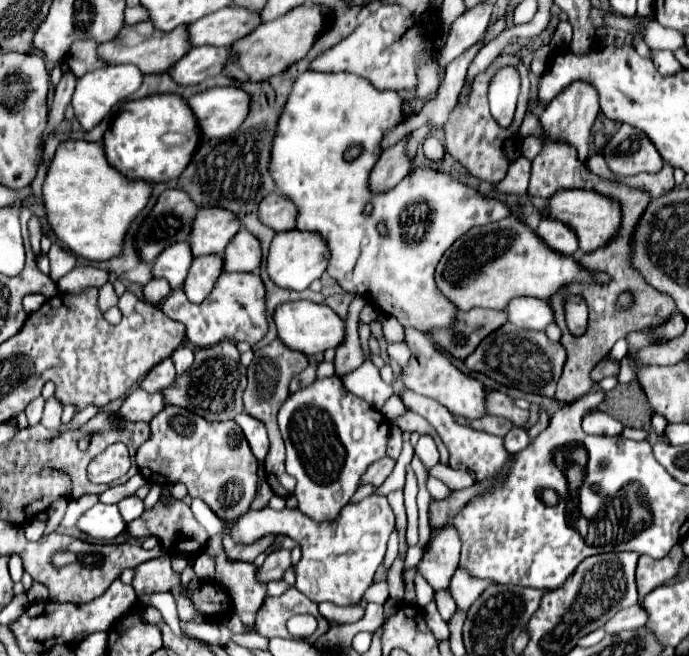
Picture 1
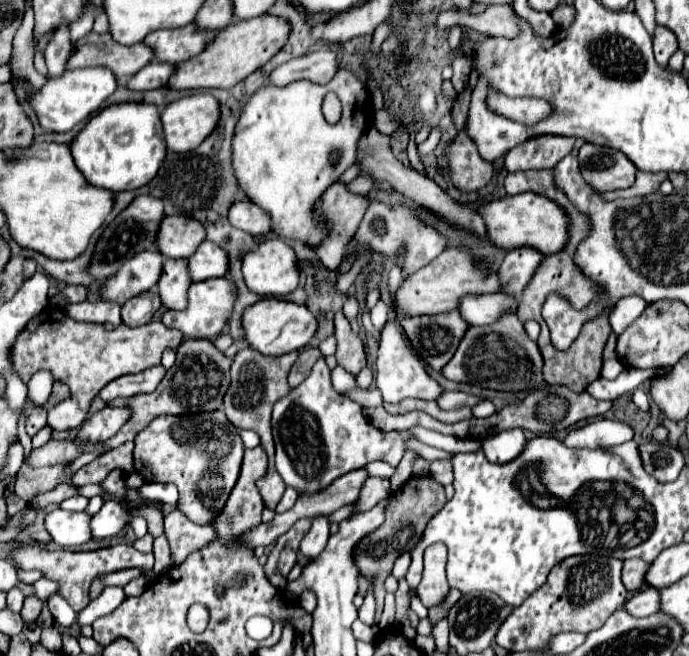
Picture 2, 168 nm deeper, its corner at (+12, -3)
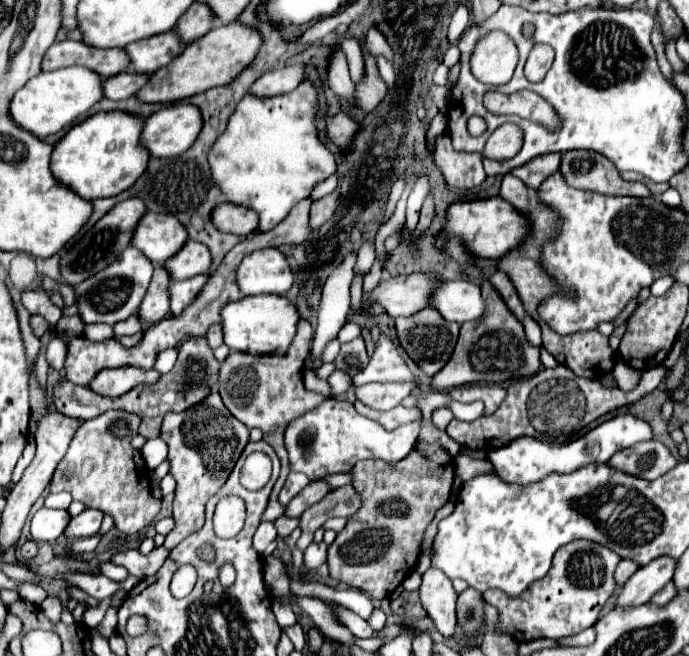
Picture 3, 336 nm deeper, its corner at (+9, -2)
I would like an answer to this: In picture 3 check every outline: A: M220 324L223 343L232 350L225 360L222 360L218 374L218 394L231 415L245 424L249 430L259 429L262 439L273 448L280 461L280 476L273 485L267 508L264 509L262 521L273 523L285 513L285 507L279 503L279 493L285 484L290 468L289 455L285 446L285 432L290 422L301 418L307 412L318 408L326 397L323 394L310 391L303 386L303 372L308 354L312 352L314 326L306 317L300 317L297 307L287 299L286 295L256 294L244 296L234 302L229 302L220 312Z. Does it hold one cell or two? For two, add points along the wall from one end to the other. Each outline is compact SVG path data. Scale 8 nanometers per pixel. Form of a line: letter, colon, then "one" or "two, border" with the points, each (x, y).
A: two, border (300, 317), (294, 336), (285, 351), (263, 354), (232, 351)

